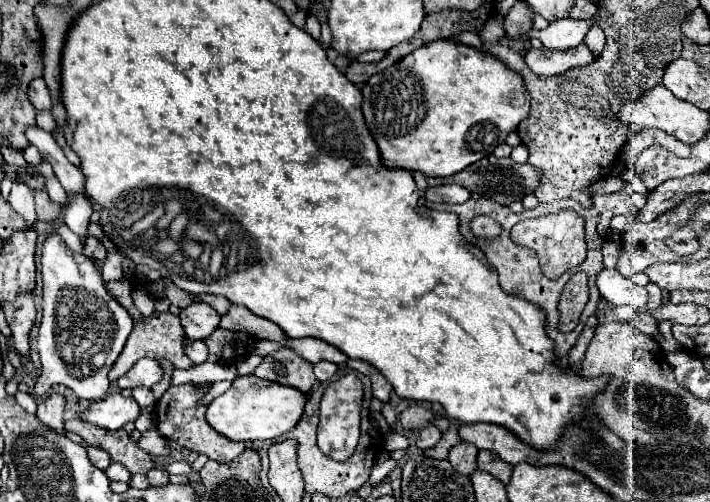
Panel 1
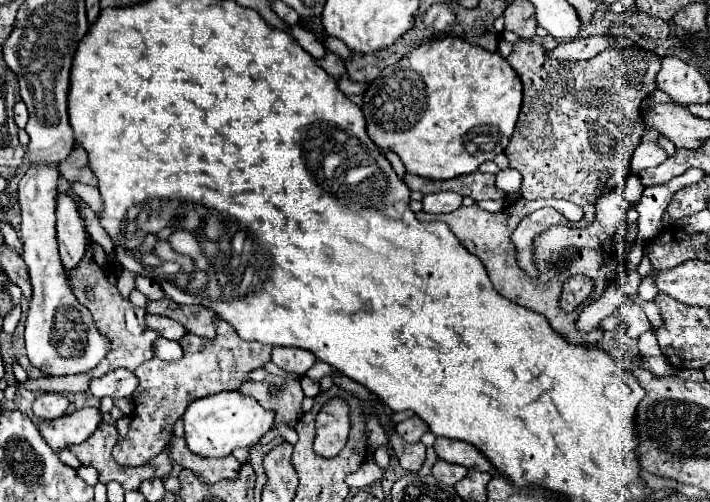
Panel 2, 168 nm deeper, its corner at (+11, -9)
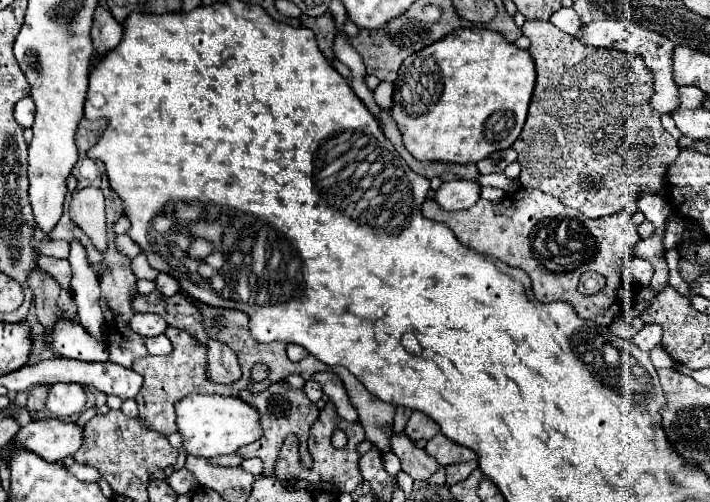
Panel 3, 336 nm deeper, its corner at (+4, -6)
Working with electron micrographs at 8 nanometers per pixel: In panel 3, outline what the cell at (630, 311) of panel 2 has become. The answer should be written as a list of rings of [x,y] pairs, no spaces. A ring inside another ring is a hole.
[[[645,325],[637,335],[635,335],[635,345],[643,351],[651,351],[661,345],[661,327],[659,325]]]

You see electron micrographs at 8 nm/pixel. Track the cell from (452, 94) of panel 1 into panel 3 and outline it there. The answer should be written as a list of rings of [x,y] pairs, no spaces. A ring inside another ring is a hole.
[[[461,27],[403,61],[399,79],[395,81],[391,115],[399,125],[405,147],[415,159],[477,163],[495,151],[511,147],[517,141],[527,117],[533,87],[535,63],[527,49],[509,43],[499,31]]]

